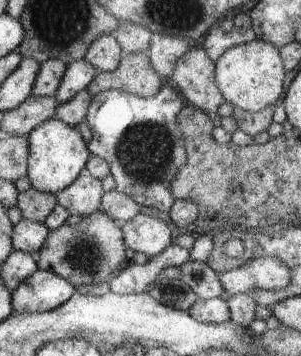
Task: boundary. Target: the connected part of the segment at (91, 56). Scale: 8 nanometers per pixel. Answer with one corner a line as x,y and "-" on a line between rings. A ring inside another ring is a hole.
105,34
91,42
83,59
99,72
110,72
119,67
123,55
115,34

